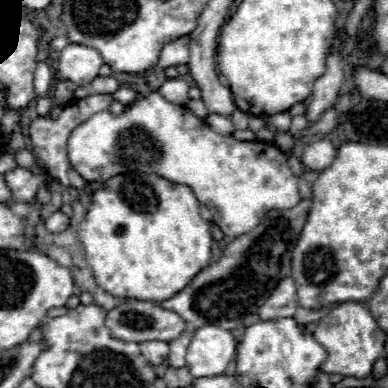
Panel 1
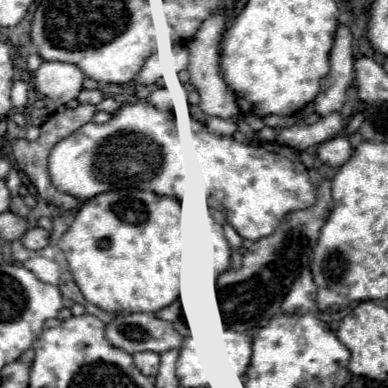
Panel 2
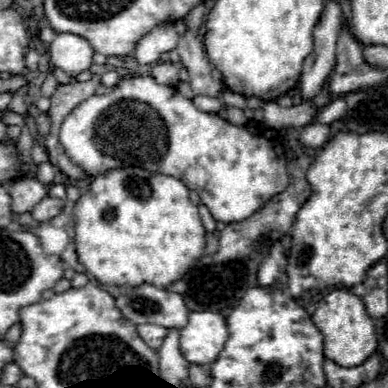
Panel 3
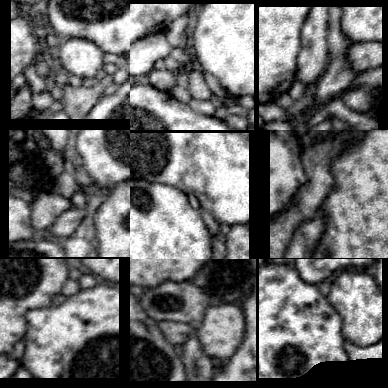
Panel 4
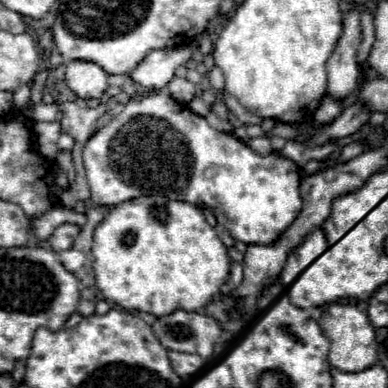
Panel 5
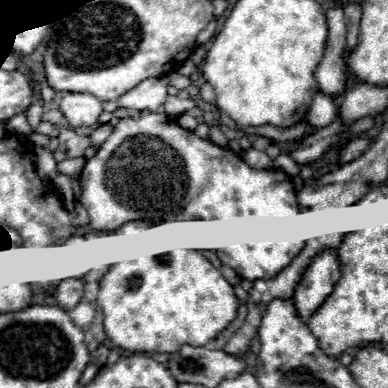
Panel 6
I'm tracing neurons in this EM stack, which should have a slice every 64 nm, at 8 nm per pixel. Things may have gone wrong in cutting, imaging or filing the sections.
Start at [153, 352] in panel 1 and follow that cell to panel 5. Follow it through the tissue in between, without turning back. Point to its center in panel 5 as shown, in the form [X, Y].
[184, 364]

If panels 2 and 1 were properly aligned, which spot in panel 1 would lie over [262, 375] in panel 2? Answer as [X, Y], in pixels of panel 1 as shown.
[245, 373]

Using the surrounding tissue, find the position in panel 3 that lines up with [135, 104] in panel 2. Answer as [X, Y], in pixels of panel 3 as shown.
[136, 79]

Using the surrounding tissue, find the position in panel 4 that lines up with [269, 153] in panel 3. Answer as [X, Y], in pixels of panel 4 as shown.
[286, 147]

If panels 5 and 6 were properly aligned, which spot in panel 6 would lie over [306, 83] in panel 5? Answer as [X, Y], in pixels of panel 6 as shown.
[295, 89]

